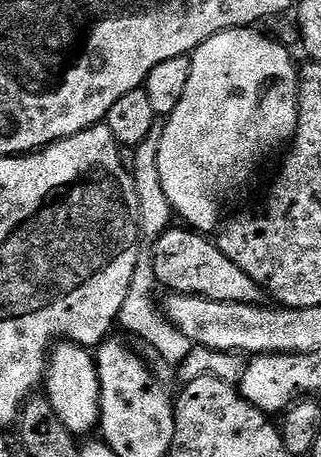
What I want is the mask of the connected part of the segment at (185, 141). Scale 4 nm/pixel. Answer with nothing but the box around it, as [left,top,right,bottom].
[157,27,301,234]

